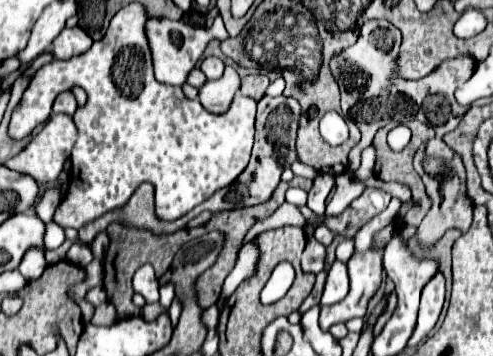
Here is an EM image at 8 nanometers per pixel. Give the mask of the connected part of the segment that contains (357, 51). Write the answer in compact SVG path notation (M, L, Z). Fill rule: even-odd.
M367 20L361 26L357 42L345 48L343 52L339 52L337 56L333 56L329 62L331 74L341 88L341 110L343 114L347 114L347 118L353 118L361 130L361 142L349 152L349 162L351 166L355 166L355 170L359 168L359 154L363 146L369 146L377 130L387 126L391 120L403 122L417 118L429 124L435 130L435 138L427 142L427 150L425 150L429 154L429 146L433 146L435 140L441 140L443 134L451 132L467 112L465 106L459 106L455 102L453 92L475 72L474 58L451 58L441 62L433 72L429 72L421 80L401 80L401 78L393 78L395 56L399 52L399 46L401 46L401 34L395 26L391 26L391 22Z

